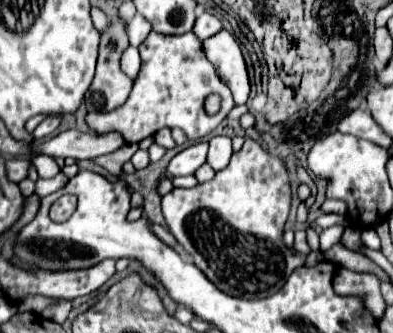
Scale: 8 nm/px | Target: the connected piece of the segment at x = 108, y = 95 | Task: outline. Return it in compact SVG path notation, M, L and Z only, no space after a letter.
M113 21L103 33L101 33L101 45L99 45L99 59L97 59L97 71L95 71L95 79L91 83L91 87L85 93L85 105L87 111L113 111L119 109L131 89L133 89L133 79L129 79L121 69L119 69L119 57L123 53L123 49L127 47L127 35L125 35L125 23L123 21Z

